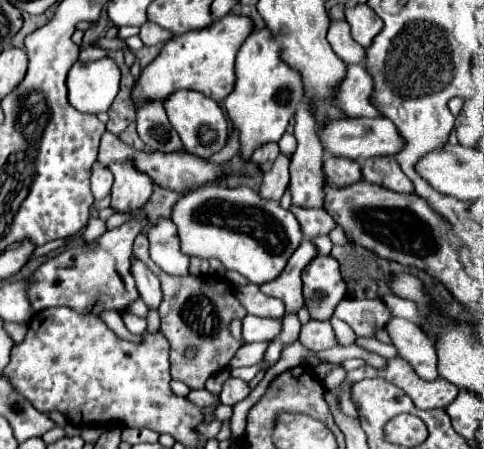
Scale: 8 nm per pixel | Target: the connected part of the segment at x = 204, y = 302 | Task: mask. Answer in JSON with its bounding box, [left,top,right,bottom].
[134,233,246,389]

